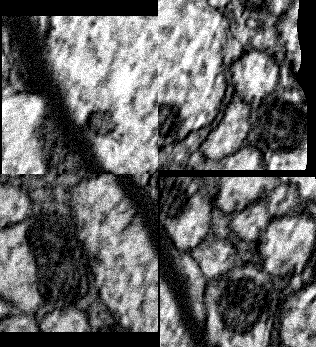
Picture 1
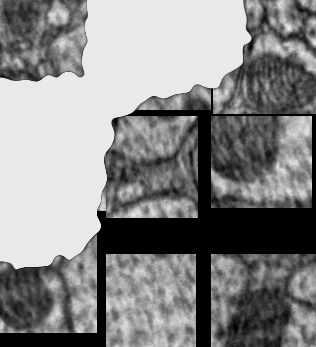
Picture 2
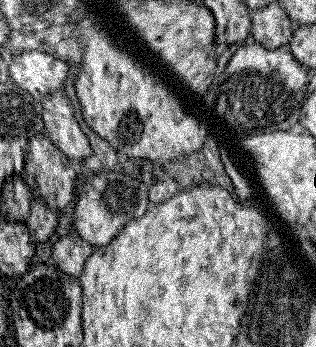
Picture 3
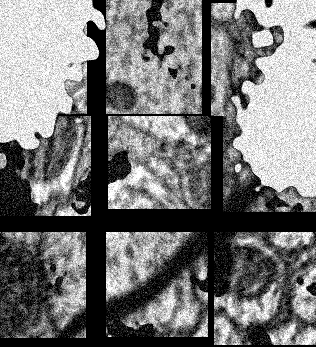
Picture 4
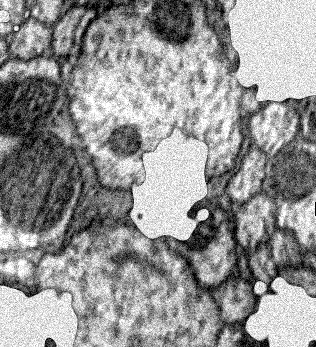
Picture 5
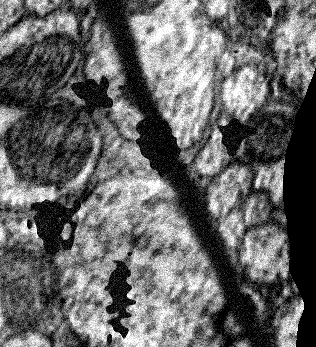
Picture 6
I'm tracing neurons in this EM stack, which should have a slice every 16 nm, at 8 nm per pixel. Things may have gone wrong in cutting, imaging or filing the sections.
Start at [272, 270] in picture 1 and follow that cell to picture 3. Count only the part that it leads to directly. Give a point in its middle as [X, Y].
[8, 245]

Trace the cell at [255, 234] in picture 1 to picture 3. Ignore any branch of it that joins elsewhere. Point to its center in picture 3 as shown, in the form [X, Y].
[43, 224]

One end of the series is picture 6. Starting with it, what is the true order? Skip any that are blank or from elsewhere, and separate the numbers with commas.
6, 5, 4, 3, 2, 1

